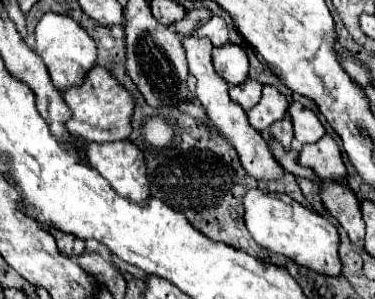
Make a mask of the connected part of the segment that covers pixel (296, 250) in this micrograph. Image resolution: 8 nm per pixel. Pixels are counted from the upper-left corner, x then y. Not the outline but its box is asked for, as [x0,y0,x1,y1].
[244,188,342,276]

